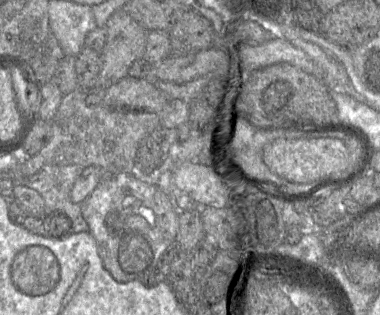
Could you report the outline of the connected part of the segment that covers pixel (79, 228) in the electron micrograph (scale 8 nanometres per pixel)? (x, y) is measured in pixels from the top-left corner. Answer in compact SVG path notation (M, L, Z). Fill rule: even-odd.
M50 165L31 177L16 183L23 183L35 189L44 199L48 211L60 211L70 220L71 233L88 231L88 225L81 213L81 204L73 203L71 190L83 168L78 165Z

